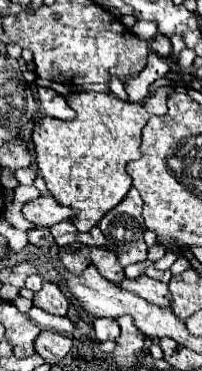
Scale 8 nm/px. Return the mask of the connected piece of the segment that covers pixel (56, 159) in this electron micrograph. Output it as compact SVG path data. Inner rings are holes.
M163 86L144 101L134 103L121 101L109 93L71 93L67 103L77 113L73 121L51 117L37 121L33 129L37 167L51 195L73 211L71 221L79 231L91 231L99 225L101 217L129 193L131 177L125 165L141 157L141 129L150 117L167 113L168 94L174 89L174 86Z

